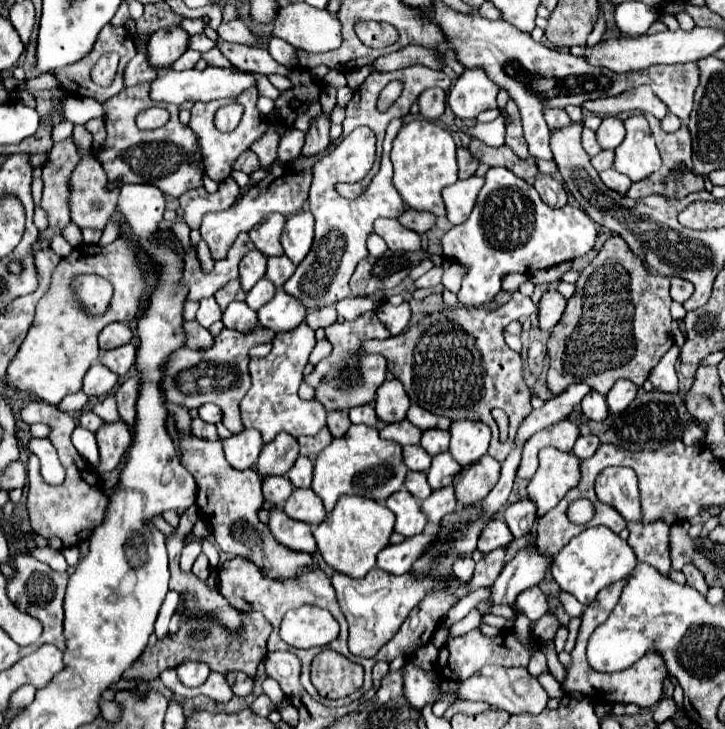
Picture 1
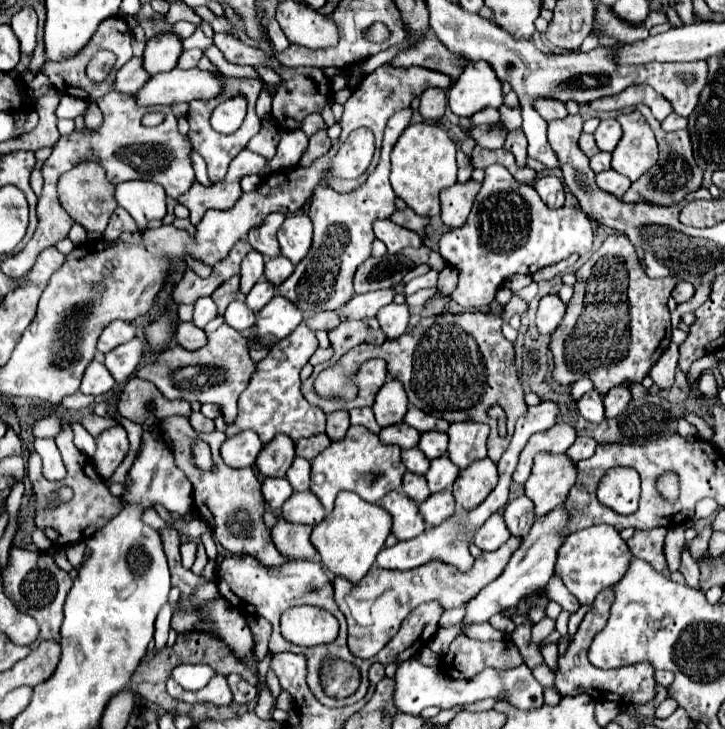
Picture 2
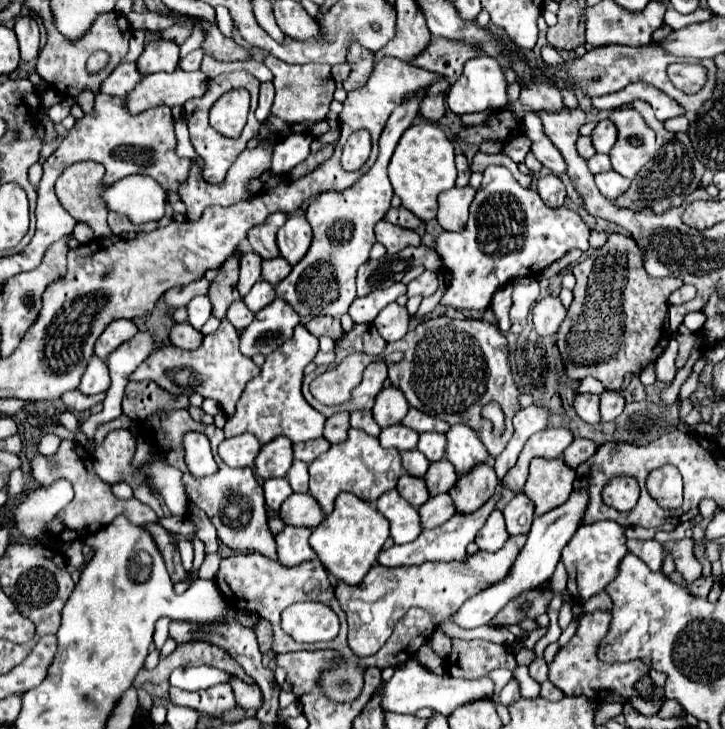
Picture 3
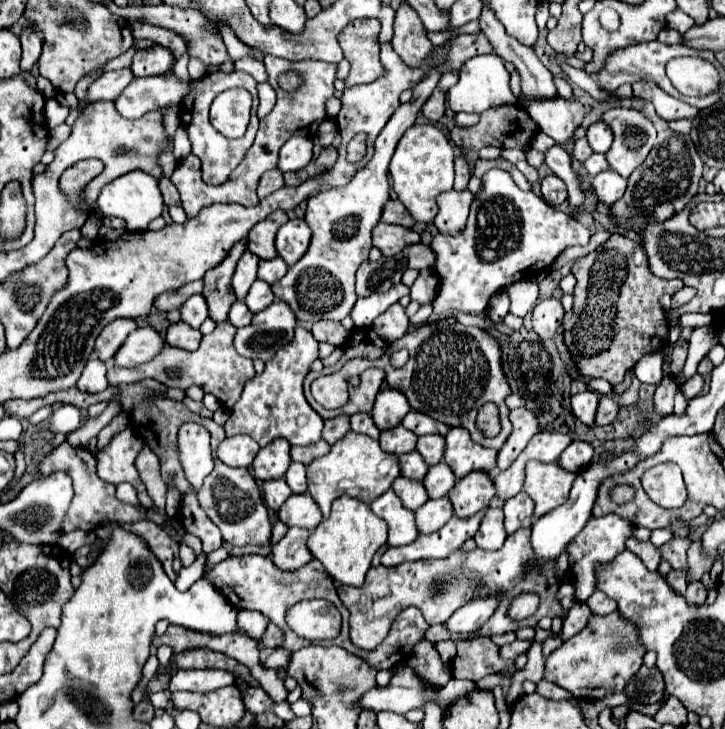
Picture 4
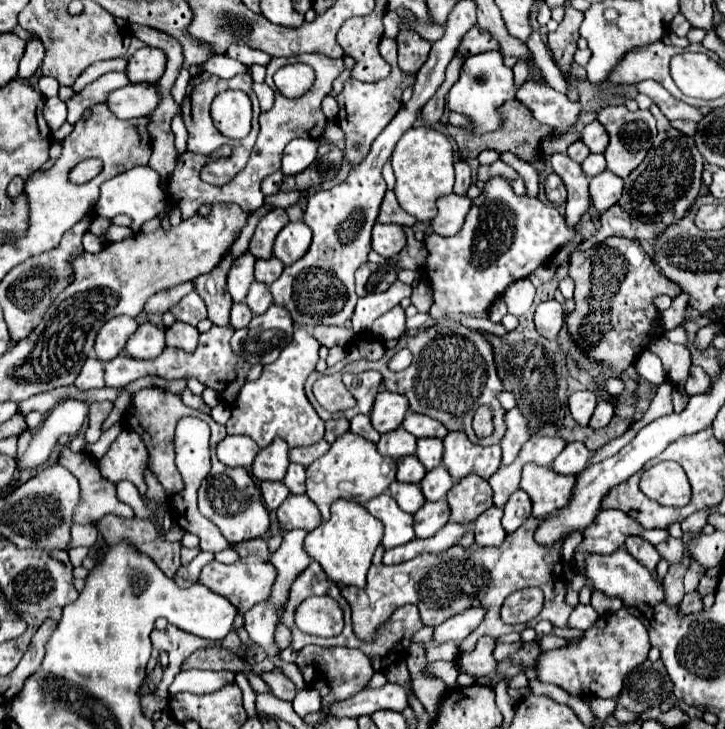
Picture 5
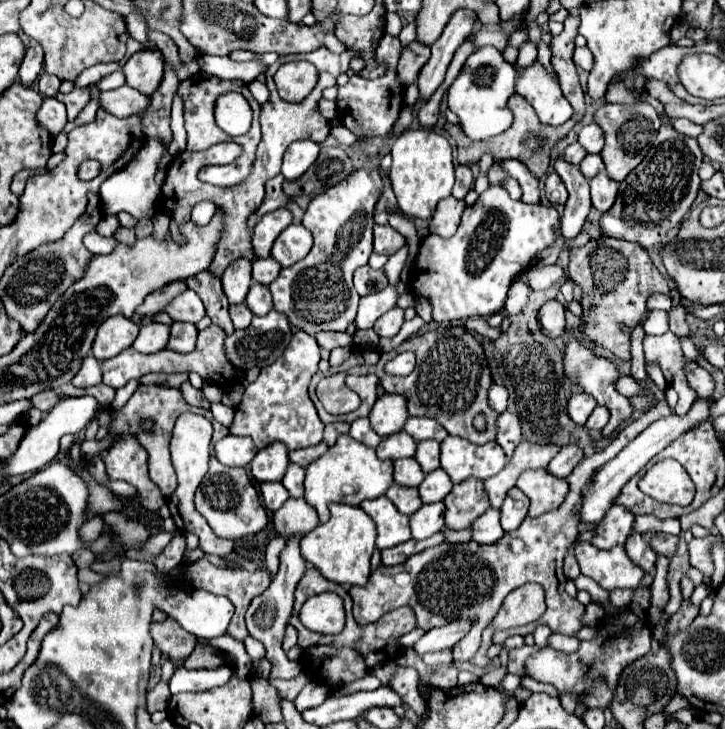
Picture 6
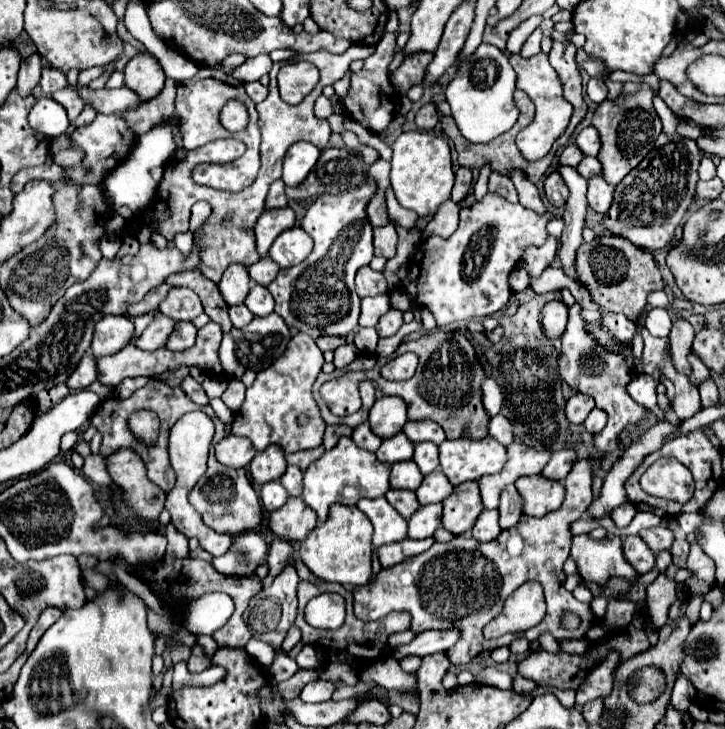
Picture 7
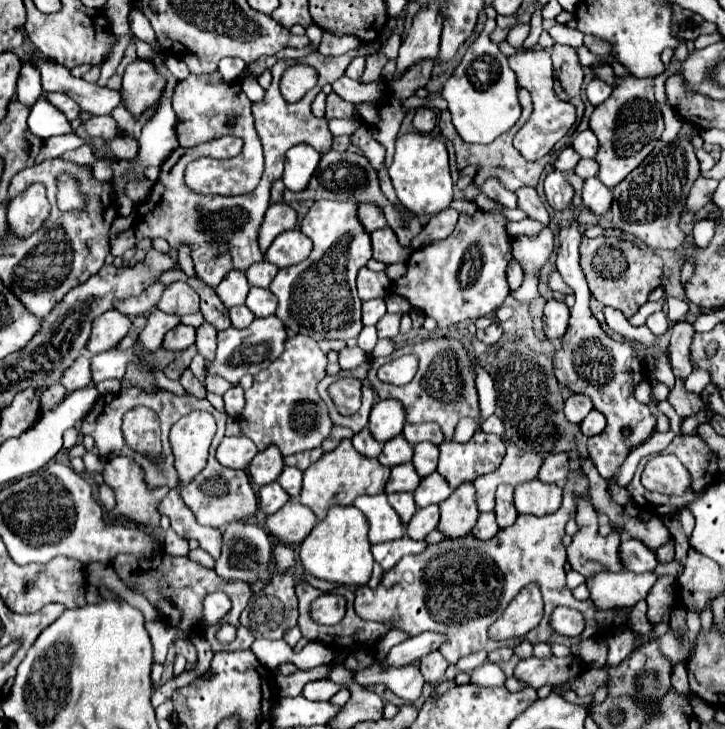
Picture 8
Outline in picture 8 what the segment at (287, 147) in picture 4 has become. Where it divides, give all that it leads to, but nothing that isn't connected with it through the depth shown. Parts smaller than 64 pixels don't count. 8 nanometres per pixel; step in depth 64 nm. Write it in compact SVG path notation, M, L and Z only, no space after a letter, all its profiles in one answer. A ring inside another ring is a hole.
M306 144L292 146L286 152L286 164L282 174L286 188L290 188L292 192L306 190L318 162L320 162L320 154L312 146L306 146Z

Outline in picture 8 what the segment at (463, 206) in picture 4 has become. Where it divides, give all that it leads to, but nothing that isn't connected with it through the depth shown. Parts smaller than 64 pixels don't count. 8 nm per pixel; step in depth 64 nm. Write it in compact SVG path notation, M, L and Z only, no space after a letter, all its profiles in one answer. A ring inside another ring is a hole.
M446 208L444 212L434 214L430 218L430 222L422 228L422 232L412 240L412 248L418 250L418 248L424 248L426 244L430 244L434 240L448 238L452 234L456 222L458 222L458 212L452 208Z

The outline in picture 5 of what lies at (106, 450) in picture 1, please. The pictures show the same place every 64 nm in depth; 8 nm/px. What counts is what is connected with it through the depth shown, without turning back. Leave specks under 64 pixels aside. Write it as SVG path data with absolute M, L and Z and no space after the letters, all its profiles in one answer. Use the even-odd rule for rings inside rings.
M122 430L120 436L112 442L110 450L98 460L98 468L106 480L114 484L120 480L128 480L140 490L142 496L146 496L146 466L148 452L134 430Z

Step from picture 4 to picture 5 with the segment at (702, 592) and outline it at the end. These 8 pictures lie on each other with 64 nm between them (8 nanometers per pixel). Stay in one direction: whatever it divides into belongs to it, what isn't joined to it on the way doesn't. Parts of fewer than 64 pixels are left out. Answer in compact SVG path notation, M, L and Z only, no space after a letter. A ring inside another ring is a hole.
M690 592L684 596L684 600L680 602L680 614L688 616L688 614L694 614L694 612L700 612L702 610L702 598L698 596L698 592Z

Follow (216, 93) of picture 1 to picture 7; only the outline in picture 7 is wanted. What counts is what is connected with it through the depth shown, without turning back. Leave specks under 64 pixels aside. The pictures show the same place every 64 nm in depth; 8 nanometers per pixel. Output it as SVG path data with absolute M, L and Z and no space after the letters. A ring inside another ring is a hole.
M76 84L72 90L78 92L78 96L100 114L120 114L120 112L124 112L128 108L138 106L136 94L132 90L128 90L126 86L116 88L116 90L110 90L110 88L92 90L88 86Z

